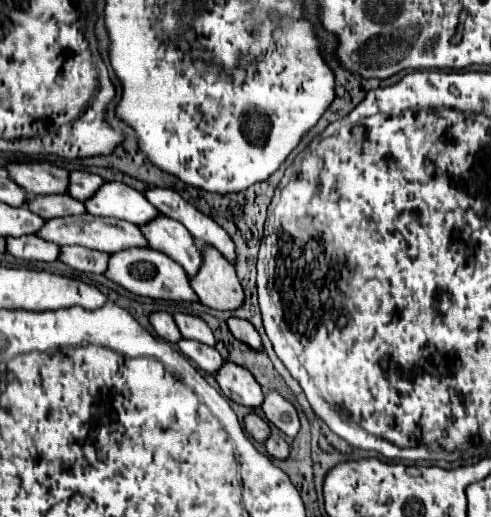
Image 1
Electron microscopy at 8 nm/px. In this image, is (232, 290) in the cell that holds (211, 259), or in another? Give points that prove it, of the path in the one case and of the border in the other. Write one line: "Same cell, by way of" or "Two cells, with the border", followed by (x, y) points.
Same cell, by way of (219, 275)

